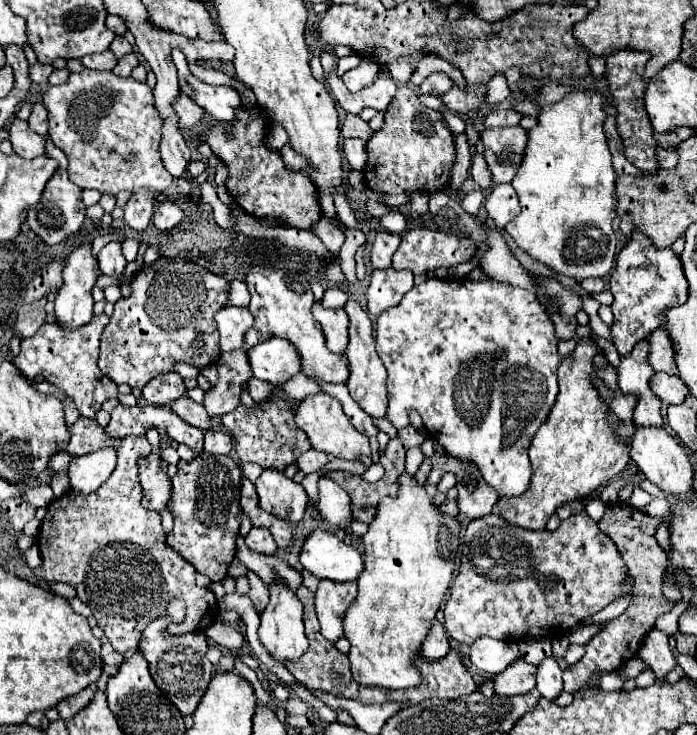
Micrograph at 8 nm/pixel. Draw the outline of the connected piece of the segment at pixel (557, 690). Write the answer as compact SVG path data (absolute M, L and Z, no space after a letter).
M546 658L544 662L540 662L536 672L536 688L548 700L554 700L564 692L562 670L554 658Z

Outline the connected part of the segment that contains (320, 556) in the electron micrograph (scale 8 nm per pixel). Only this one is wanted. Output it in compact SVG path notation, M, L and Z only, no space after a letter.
M312 530L306 536L300 552L300 562L318 578L328 578L334 582L356 580L364 570L362 554L338 540L328 530Z

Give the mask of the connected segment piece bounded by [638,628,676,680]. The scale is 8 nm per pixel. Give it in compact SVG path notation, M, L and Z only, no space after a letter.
M656 628L646 636L646 640L644 640L638 656L644 662L648 662L648 666L652 668L652 672L654 672L654 676L658 680L662 680L676 666L674 652L668 646L668 636L662 634L662 632L658 632Z

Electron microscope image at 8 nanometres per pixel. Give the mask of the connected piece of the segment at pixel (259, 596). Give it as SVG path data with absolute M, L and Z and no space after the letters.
M250 570L246 572L246 578L248 578L248 582L250 582L250 592L248 592L248 596L250 596L254 608L260 612L260 610L266 608L268 588L266 588L266 584L262 582L262 578L258 578L258 574L254 574L254 572L250 572Z

